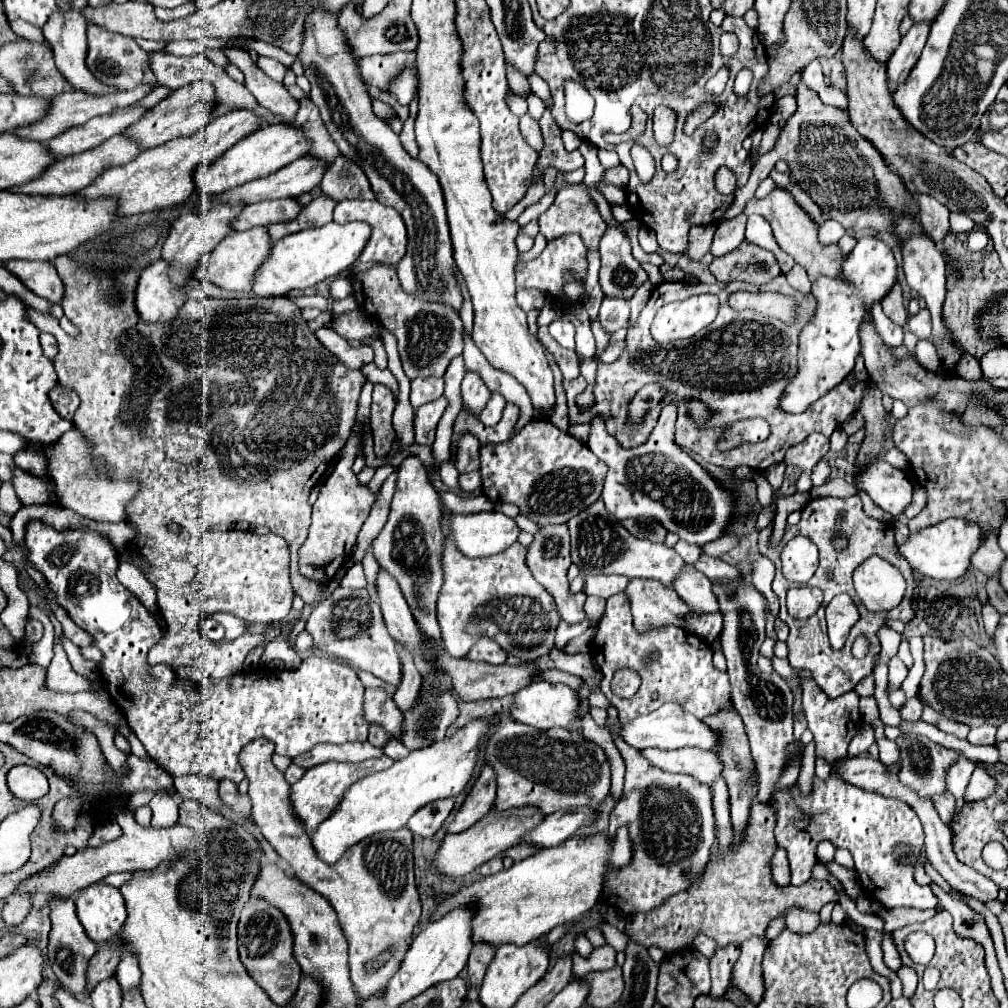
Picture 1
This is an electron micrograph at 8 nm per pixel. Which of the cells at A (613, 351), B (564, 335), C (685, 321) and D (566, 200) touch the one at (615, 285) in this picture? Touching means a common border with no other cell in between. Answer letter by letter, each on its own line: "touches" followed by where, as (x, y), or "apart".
A: apart
B: apart
C: apart
D: touches (600, 238)

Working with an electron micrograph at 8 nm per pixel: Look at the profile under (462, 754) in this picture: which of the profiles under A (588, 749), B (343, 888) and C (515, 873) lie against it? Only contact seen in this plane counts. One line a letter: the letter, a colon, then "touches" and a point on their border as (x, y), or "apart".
A: touches (487, 736)
B: touches (349, 847)
C: apart

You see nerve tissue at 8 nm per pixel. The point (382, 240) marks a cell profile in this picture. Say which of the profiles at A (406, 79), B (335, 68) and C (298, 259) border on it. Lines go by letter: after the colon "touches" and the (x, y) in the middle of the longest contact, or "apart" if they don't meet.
A: apart
B: touches (404, 225)
C: touches (362, 221)

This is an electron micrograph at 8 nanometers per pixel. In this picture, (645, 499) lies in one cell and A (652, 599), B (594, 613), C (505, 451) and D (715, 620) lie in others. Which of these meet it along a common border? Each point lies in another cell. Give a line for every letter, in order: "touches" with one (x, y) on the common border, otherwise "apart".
A: apart
B: apart
C: touches (601, 460)
D: apart

